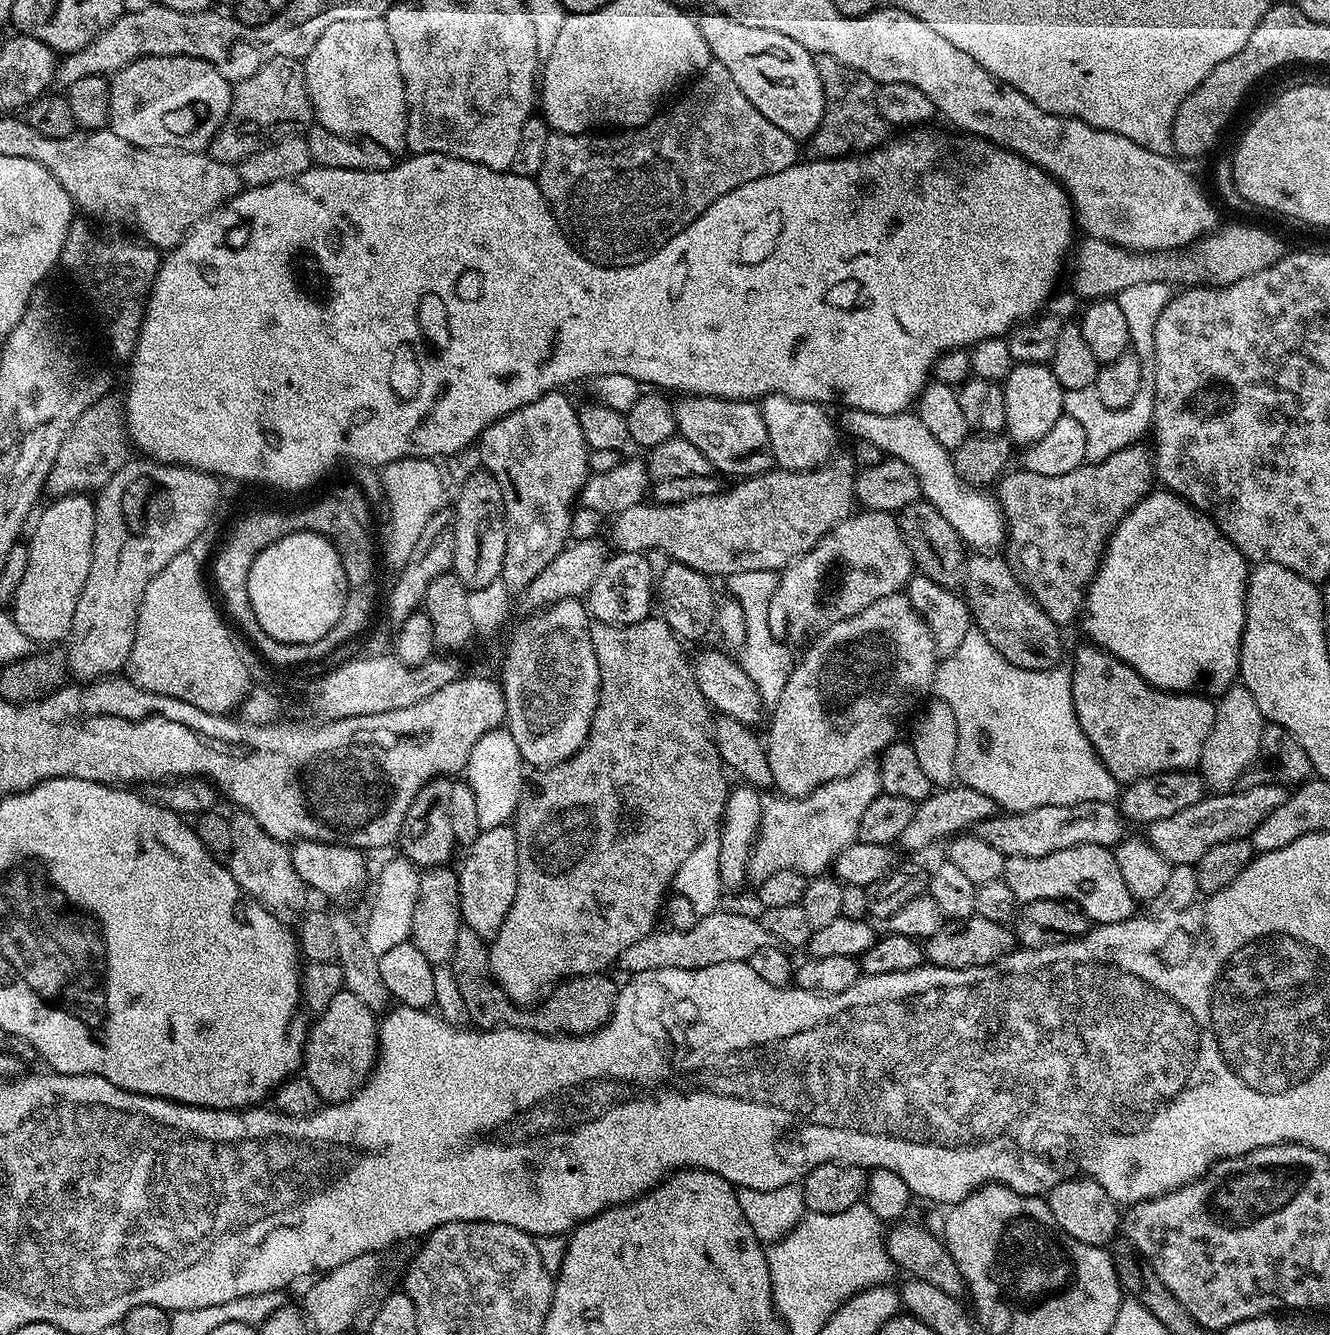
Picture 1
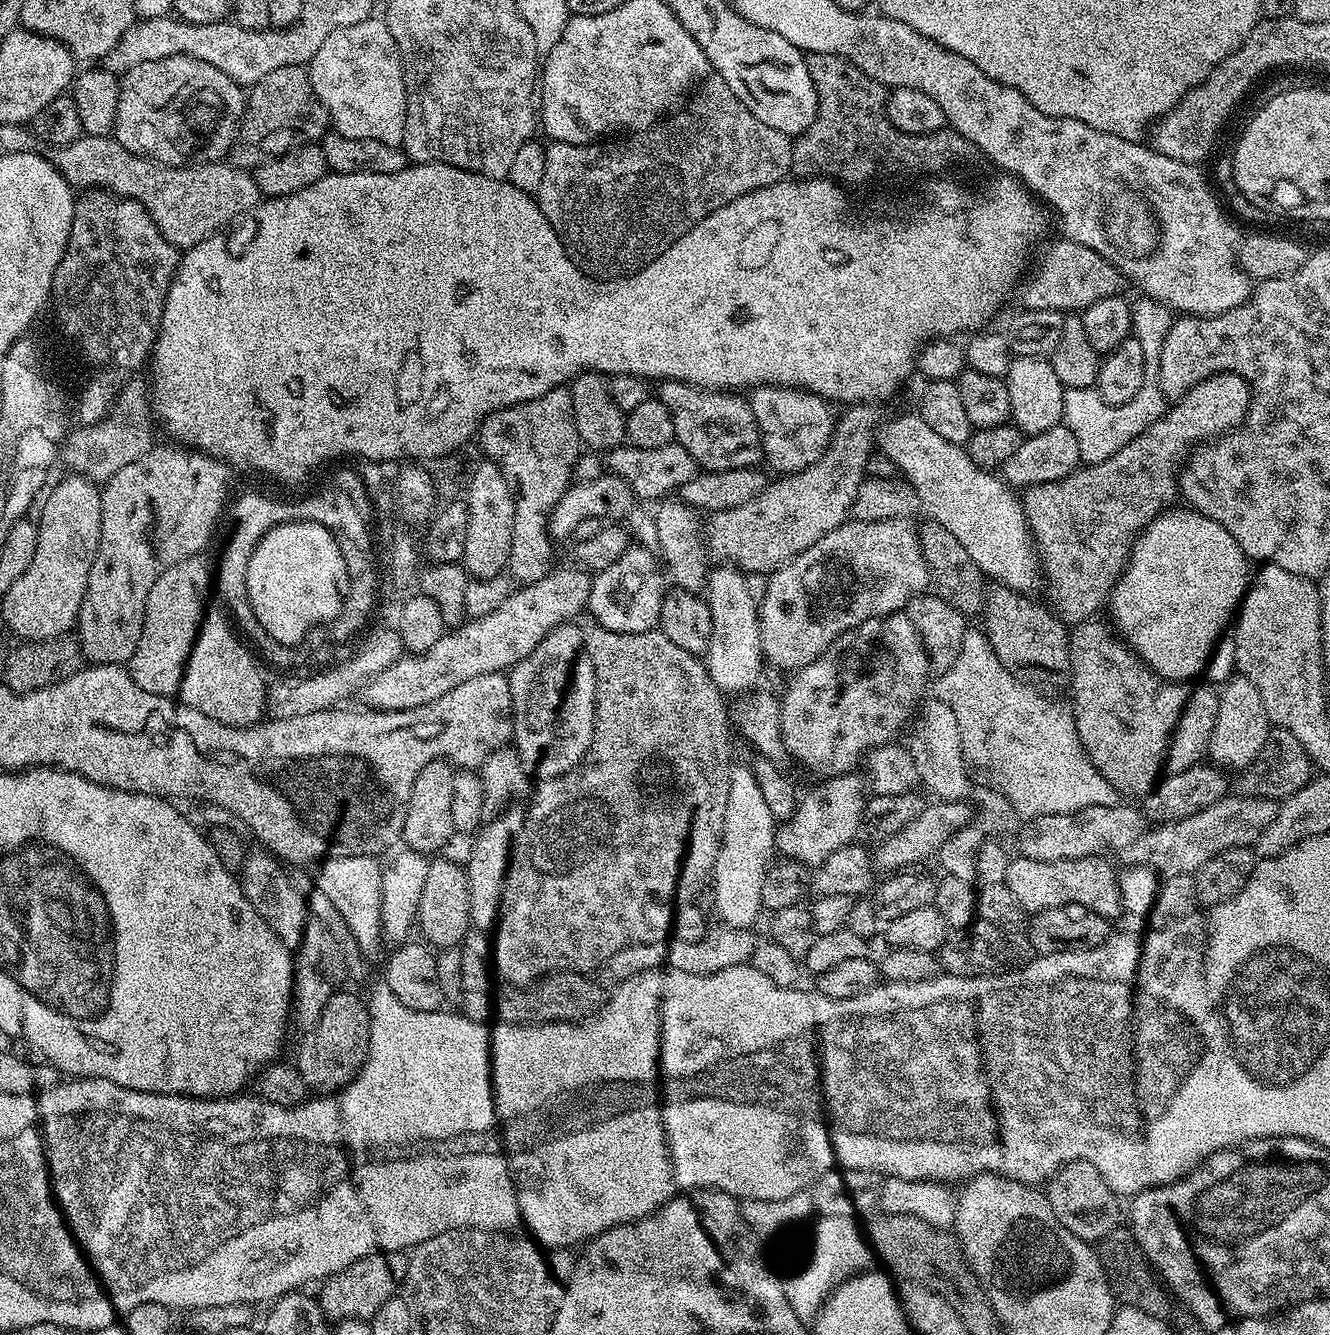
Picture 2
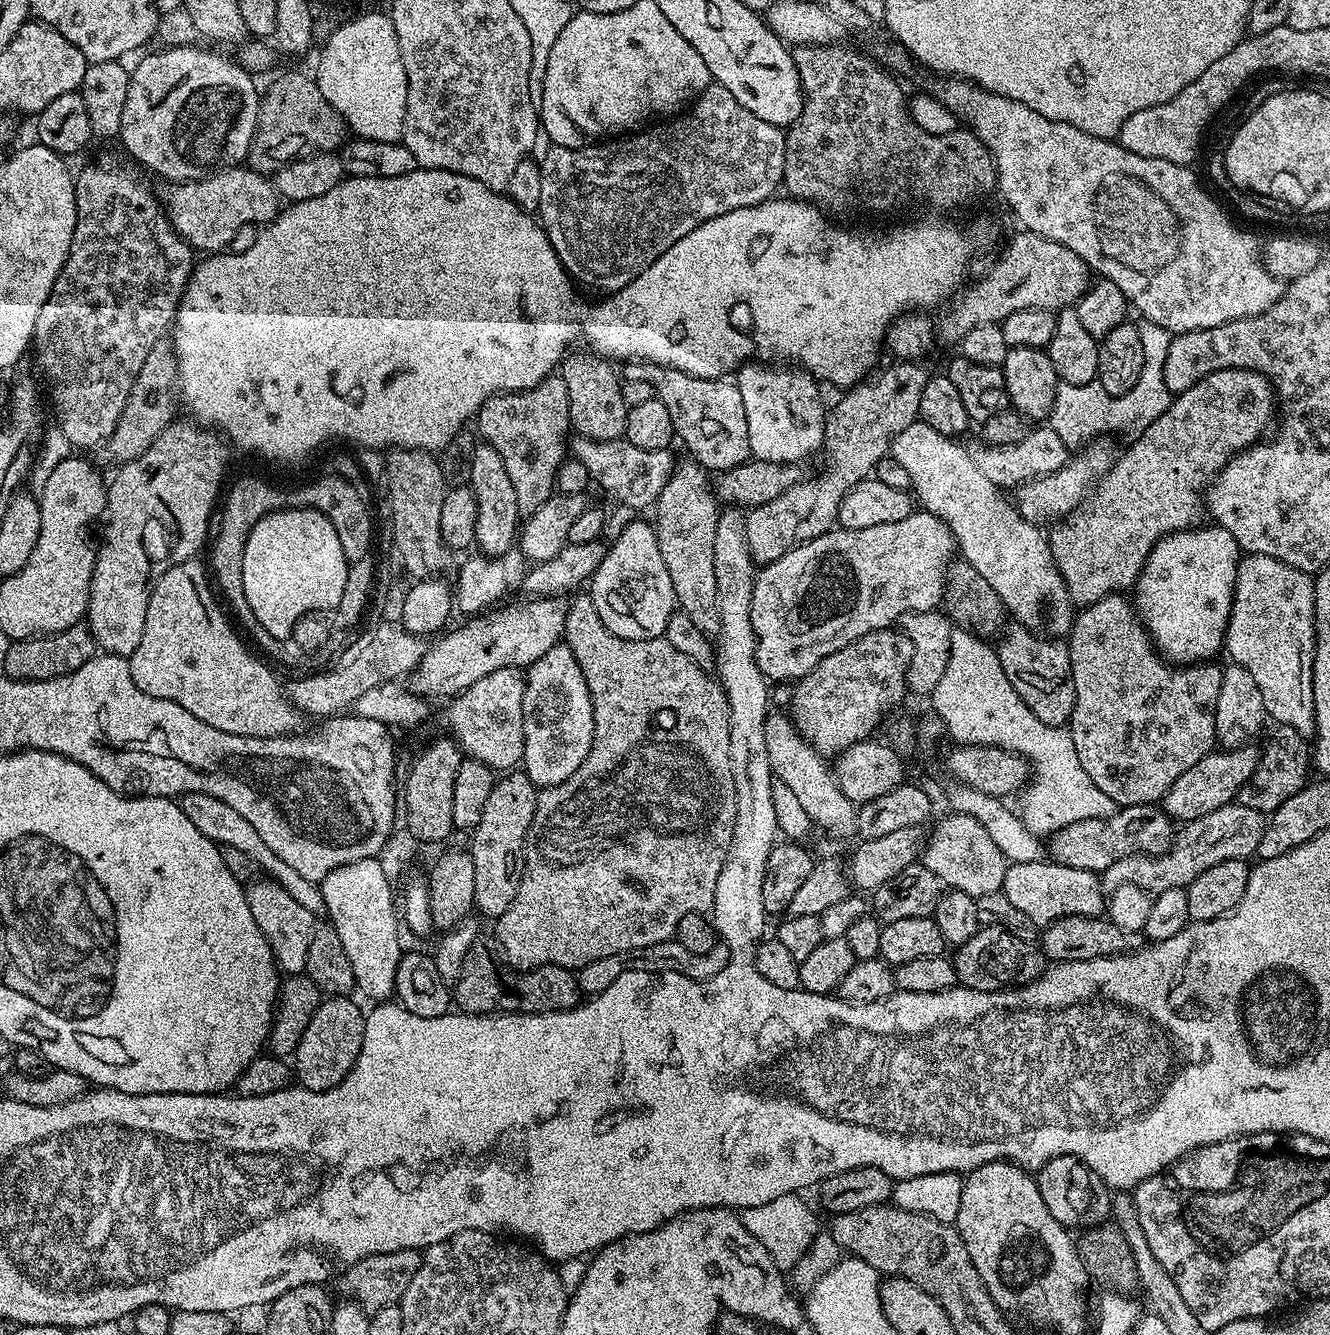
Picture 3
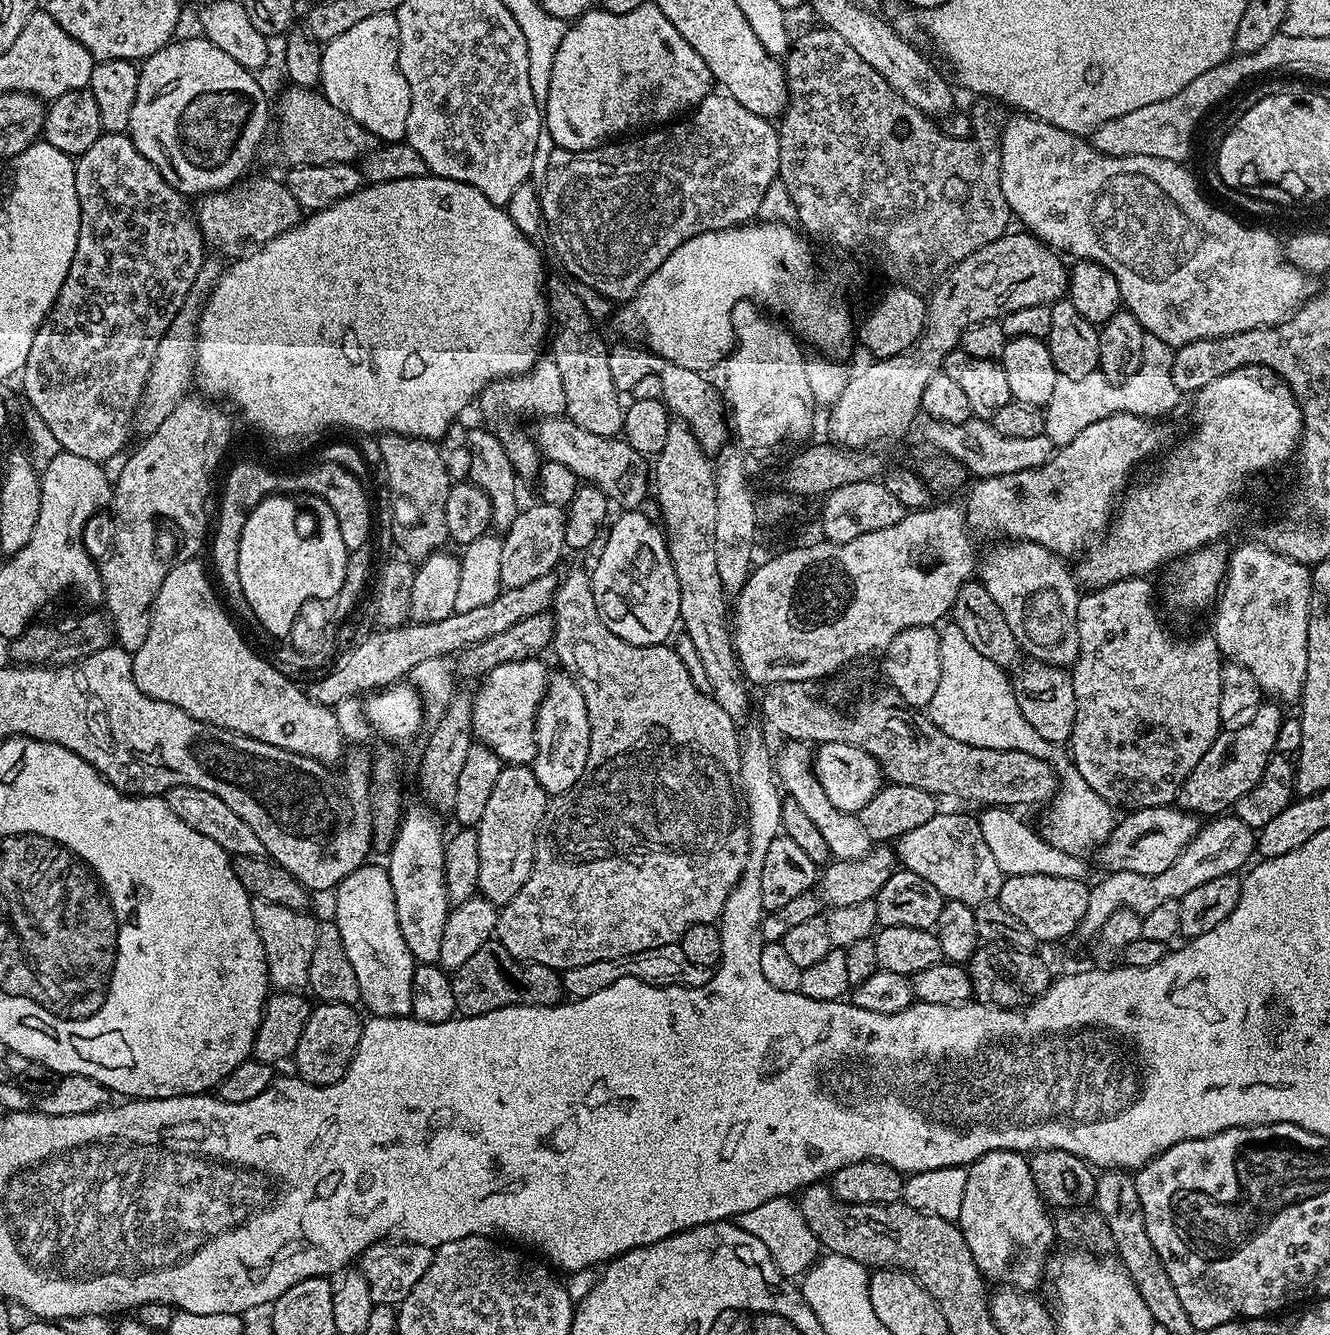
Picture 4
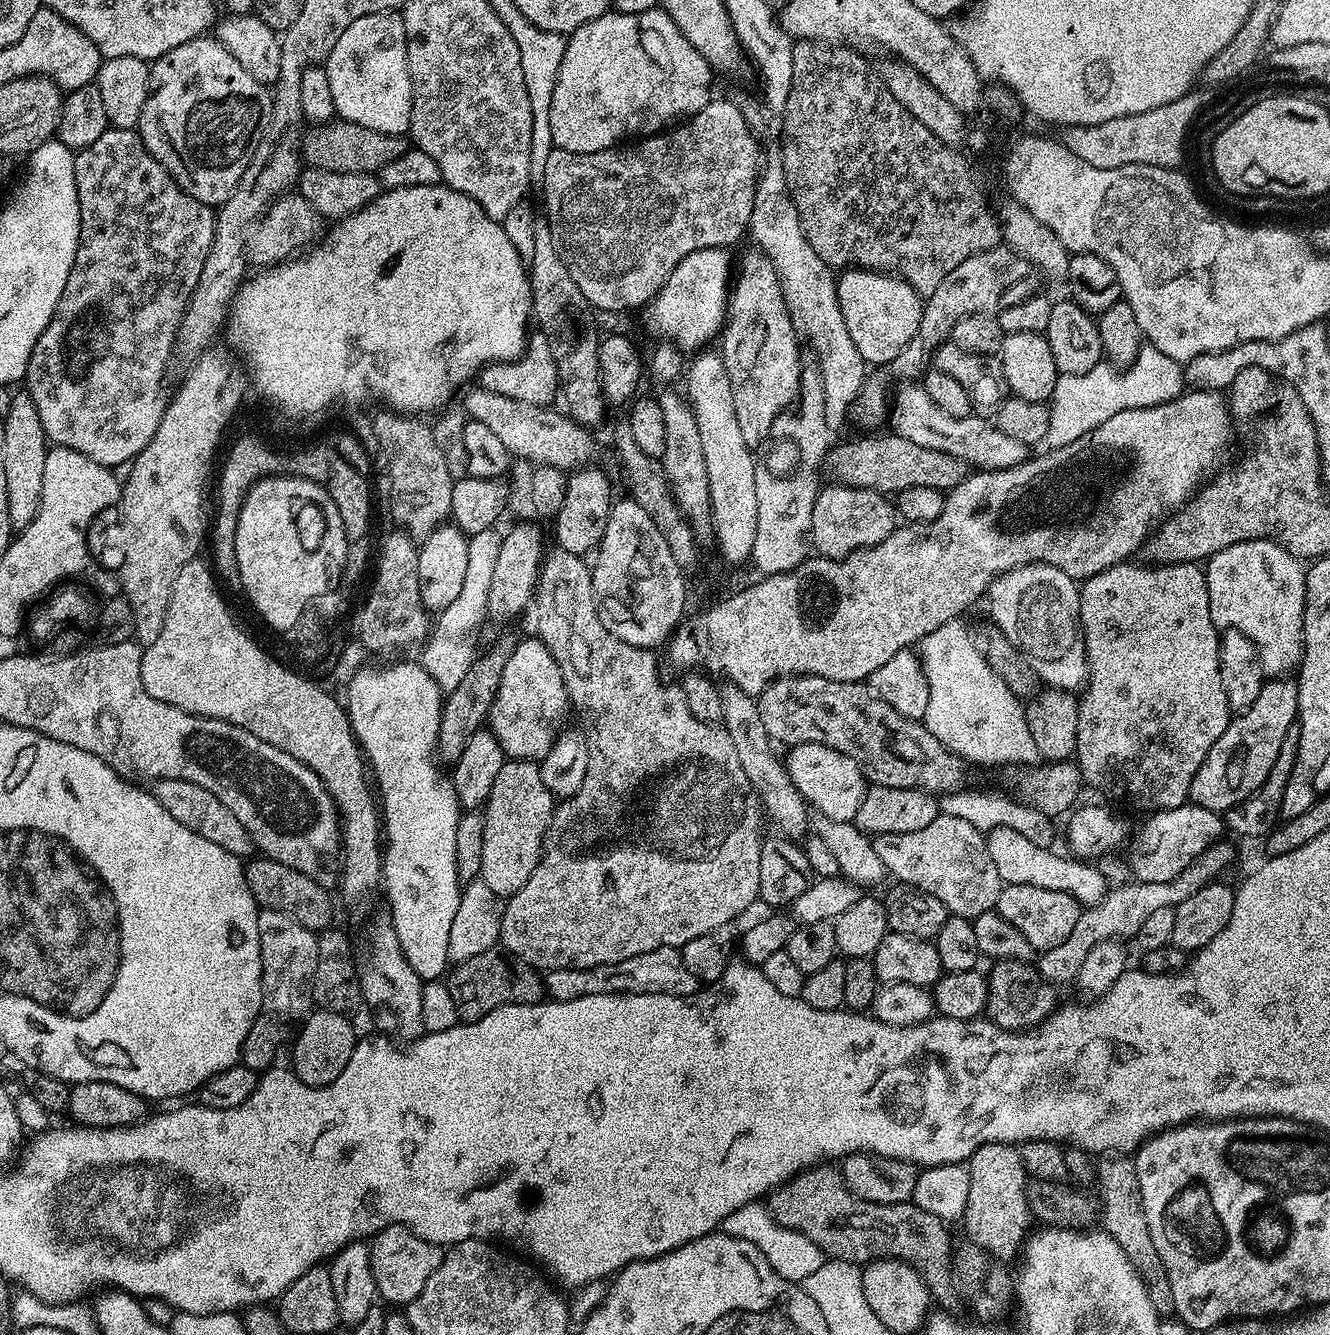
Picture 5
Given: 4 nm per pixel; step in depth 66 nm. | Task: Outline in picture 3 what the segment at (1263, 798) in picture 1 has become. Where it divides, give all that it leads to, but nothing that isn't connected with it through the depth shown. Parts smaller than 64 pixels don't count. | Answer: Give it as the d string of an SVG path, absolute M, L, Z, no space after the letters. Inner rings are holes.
M1238 802L1221 806L1202 818L1194 818L1183 825L1184 828L1175 833L1171 848L1167 852L1156 854L1141 854L1122 858L1114 862L1102 874L1102 884L1111 890L1123 884L1137 884L1149 894L1155 894L1171 888L1187 889L1198 874L1210 870L1210 866L1218 866L1218 862L1231 860L1248 860L1256 856L1258 842L1262 842L1262 830L1266 823L1265 813L1250 810L1250 806L1242 806Z

